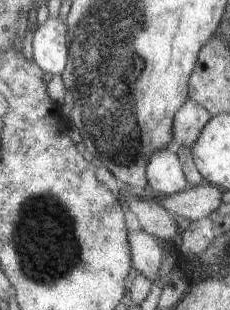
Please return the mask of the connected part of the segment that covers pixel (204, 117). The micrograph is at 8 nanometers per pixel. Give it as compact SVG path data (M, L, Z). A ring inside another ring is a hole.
M190 98L178 112L171 148L174 150L183 147L193 148L213 117L209 110Z

